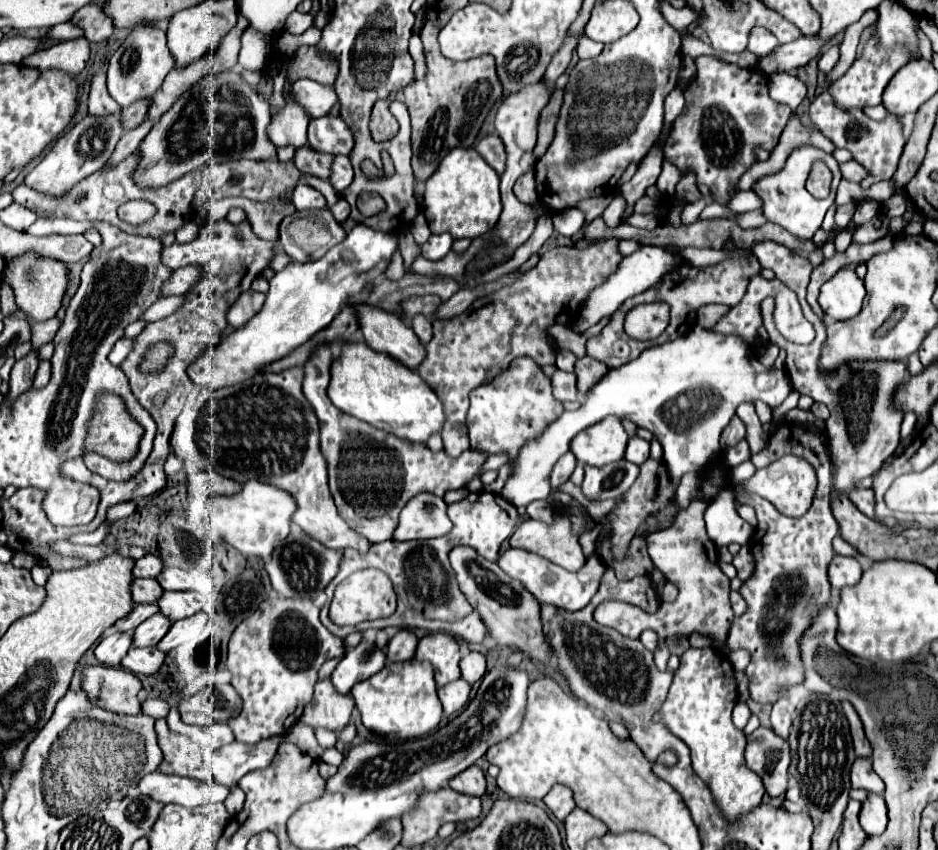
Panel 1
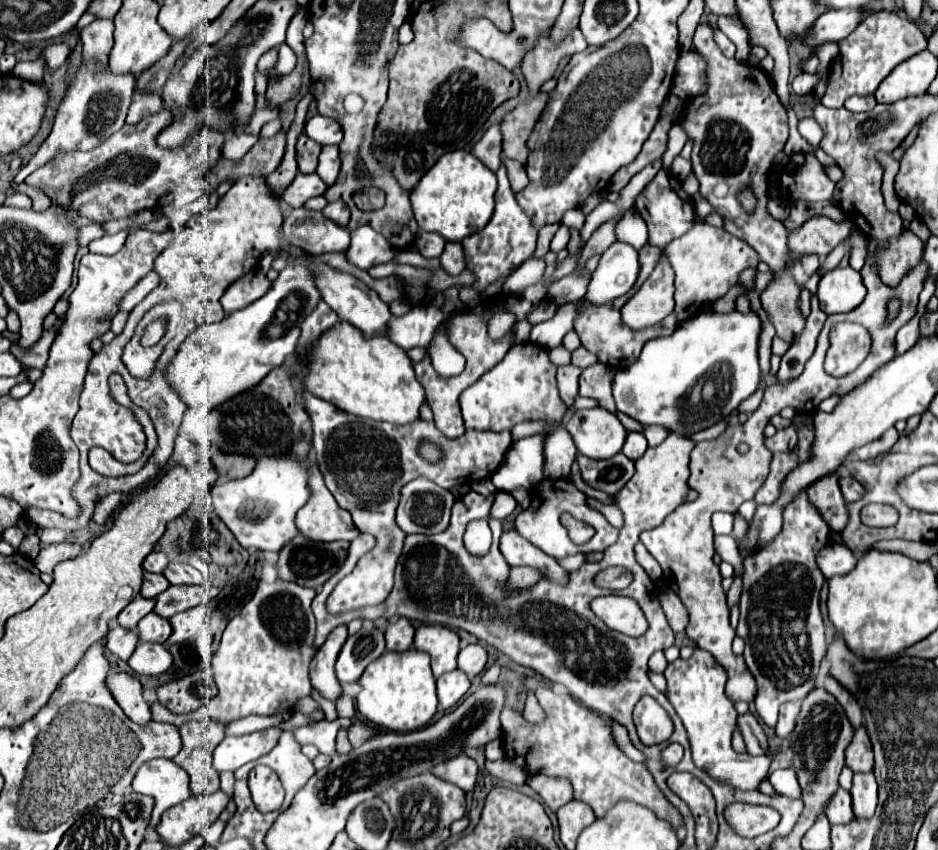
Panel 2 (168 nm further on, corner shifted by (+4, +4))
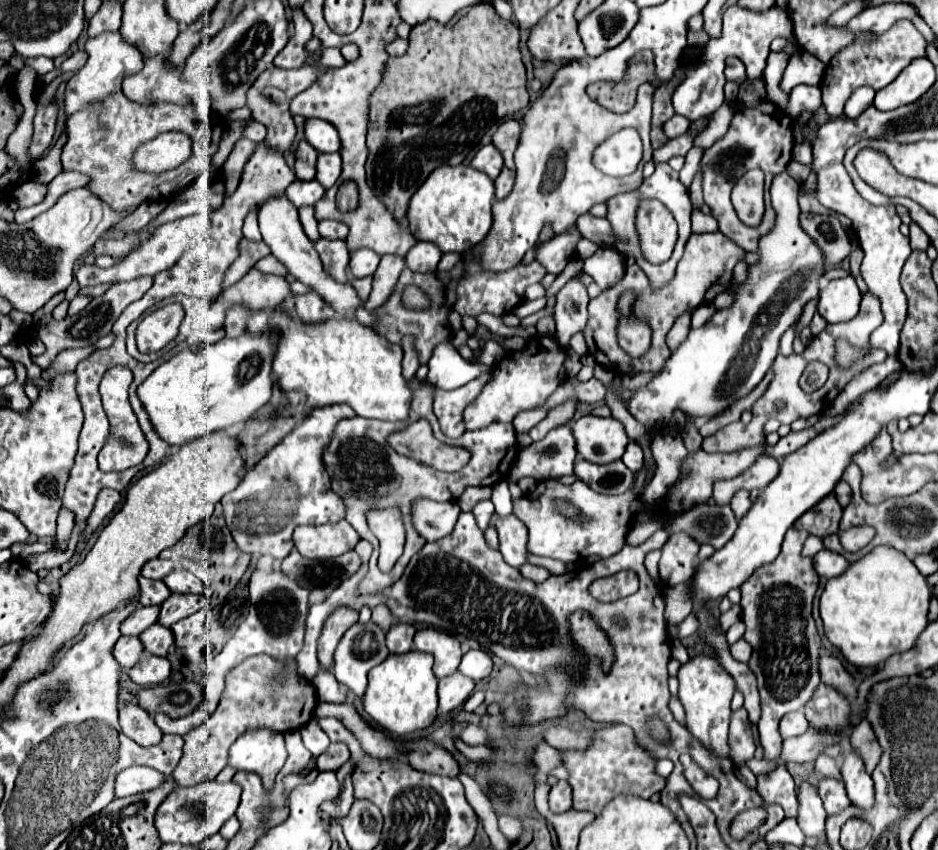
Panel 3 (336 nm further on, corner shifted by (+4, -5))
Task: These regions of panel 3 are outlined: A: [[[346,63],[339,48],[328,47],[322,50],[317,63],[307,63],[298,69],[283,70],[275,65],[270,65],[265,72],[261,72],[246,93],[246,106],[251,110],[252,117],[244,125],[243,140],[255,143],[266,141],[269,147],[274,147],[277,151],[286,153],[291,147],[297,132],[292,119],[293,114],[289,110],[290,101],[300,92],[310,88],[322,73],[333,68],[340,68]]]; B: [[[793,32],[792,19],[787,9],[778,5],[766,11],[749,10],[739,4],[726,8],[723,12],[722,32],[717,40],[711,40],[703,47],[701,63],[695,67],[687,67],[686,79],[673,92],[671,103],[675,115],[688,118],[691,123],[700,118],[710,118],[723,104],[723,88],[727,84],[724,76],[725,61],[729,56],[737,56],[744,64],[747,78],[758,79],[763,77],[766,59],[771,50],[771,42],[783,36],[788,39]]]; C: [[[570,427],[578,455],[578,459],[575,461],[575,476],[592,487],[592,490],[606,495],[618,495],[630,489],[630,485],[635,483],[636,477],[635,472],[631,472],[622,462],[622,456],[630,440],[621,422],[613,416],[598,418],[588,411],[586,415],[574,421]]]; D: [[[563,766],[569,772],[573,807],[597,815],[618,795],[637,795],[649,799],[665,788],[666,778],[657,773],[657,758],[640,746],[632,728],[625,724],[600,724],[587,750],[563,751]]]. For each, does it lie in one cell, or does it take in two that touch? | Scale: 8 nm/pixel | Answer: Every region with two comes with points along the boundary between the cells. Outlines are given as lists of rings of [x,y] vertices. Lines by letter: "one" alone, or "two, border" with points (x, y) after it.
A: two, border (251, 119), (259, 121), (266, 128), (265, 140)
B: one
C: two, border (578, 457), (581, 456), (589, 461), (601, 464), (618, 458), (621, 459)
D: one

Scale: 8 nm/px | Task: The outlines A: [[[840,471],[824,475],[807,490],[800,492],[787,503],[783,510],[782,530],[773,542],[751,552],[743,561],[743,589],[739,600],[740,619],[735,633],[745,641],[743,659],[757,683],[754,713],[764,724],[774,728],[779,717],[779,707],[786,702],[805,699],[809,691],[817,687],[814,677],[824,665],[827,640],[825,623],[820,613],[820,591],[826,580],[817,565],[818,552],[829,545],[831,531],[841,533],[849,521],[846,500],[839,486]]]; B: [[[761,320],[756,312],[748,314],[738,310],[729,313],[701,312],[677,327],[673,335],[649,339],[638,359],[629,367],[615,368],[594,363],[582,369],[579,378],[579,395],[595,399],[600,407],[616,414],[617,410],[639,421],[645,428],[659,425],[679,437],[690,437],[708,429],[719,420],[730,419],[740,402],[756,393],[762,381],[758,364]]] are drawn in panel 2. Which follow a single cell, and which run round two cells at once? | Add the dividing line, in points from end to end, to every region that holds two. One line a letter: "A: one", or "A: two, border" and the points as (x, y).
A: two, border (807, 490), (807, 497), (831, 530)
B: two, border (616, 370), (610, 386), (611, 397), (616, 410)

